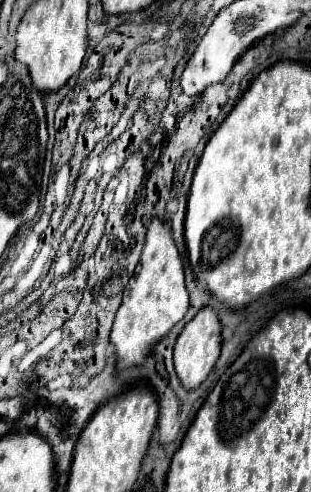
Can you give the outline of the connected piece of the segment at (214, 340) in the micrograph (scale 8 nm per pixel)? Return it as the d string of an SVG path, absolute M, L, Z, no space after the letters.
M203 307L193 317L193 321L185 325L185 329L177 337L177 343L173 349L175 371L177 371L177 377L185 389L195 389L207 379L215 361L219 359L219 351L221 351L221 323L219 323L217 311L213 307Z

